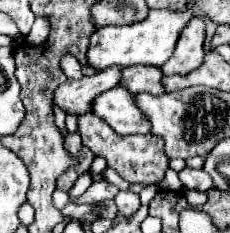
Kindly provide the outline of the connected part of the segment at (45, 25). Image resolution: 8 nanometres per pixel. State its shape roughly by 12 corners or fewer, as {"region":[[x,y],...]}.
{"region":[[45,16],[36,17],[26,44],[39,45],[49,36]]}

